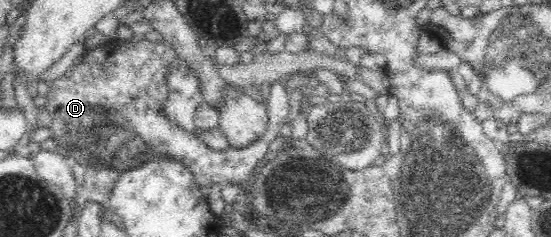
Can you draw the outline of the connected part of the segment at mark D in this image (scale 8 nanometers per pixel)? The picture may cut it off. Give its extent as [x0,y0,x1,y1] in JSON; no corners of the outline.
[44,38,288,188]

